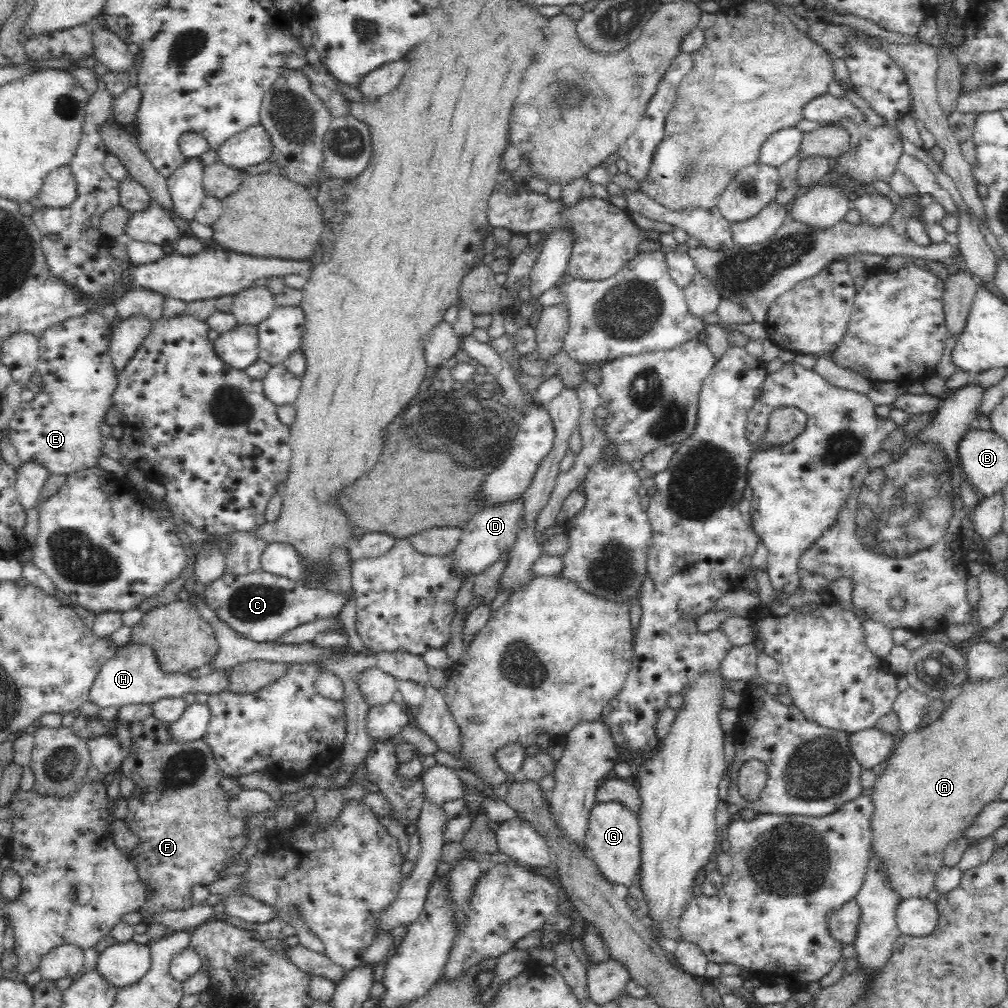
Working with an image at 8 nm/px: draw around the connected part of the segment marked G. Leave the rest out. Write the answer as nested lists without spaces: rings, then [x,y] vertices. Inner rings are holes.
[[[596,801],[590,811],[586,834],[588,854],[608,881],[630,886],[640,864],[640,823],[636,813],[616,801]]]

